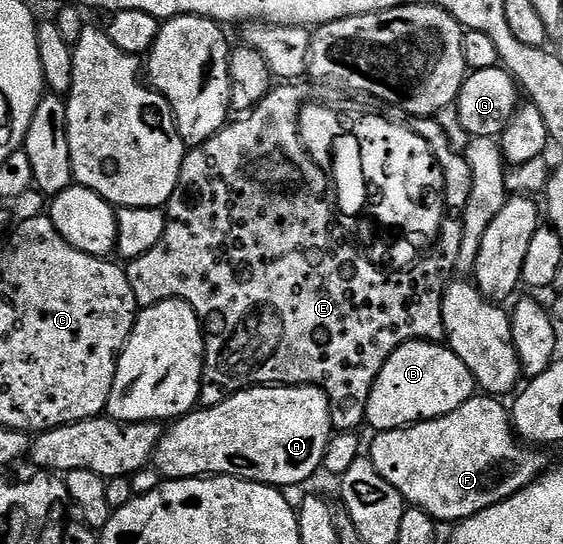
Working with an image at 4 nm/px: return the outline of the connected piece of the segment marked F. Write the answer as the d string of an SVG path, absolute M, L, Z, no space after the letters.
M477 393L459 405L459 409L438 419L374 434L373 444L367 447L367 458L373 462L375 469L379 469L379 477L383 477L383 481L391 481L391 485L399 489L409 507L427 512L438 524L456 525L462 519L470 519L483 509L510 499L546 470L544 457L536 455L533 452L536 450L519 442L518 436L514 434L510 412L506 404L504 407L501 403L504 402L500 398Z

